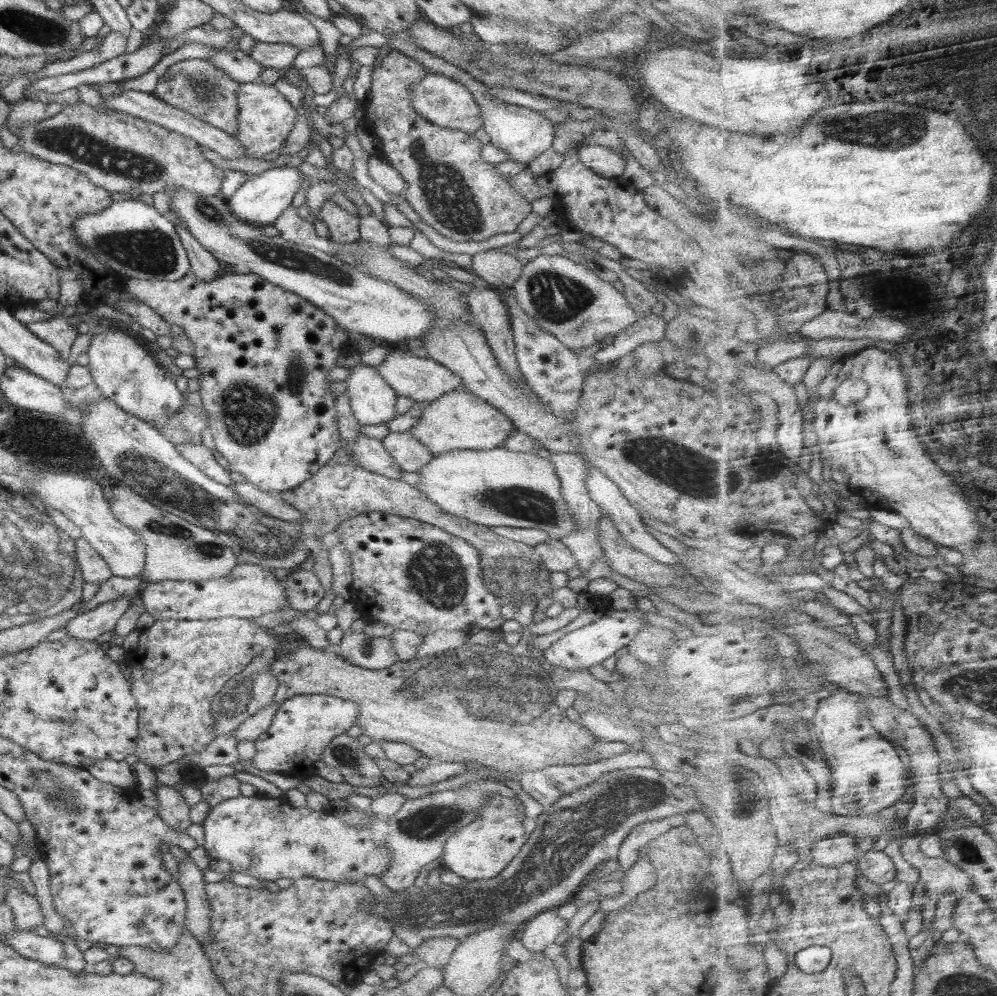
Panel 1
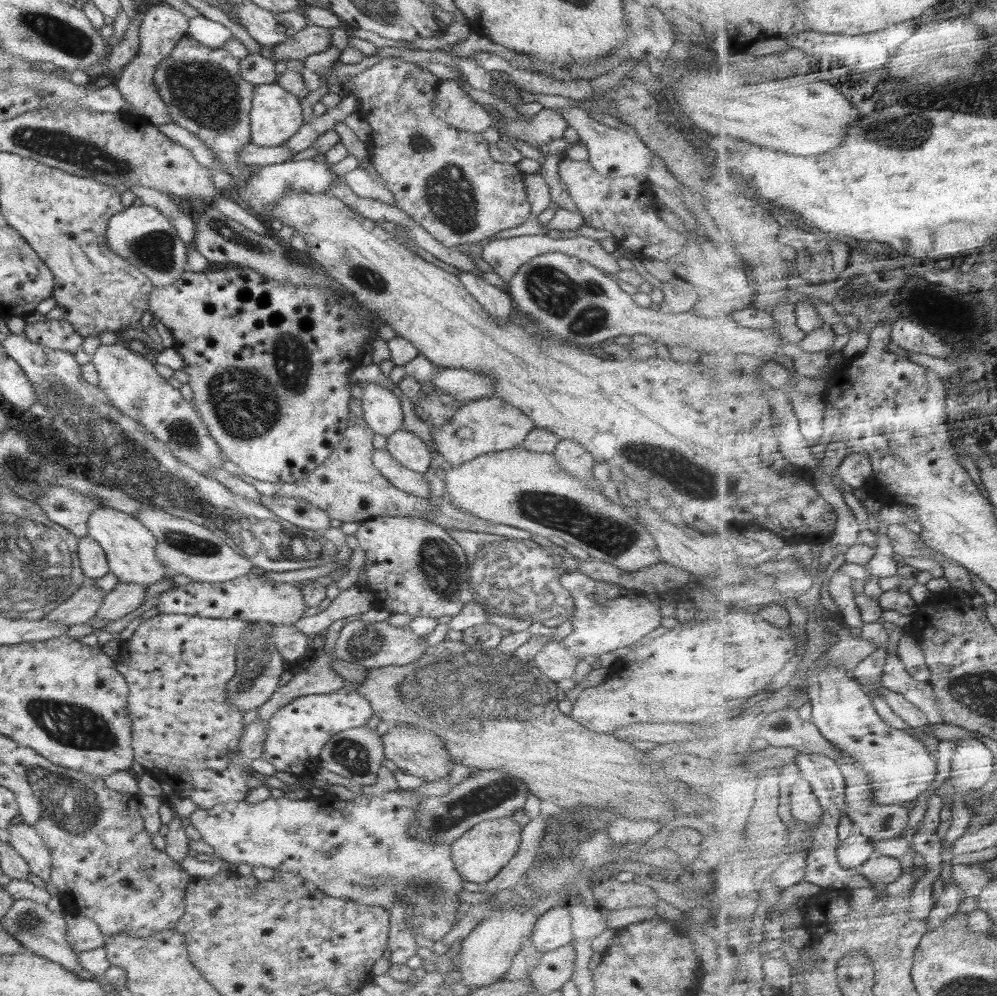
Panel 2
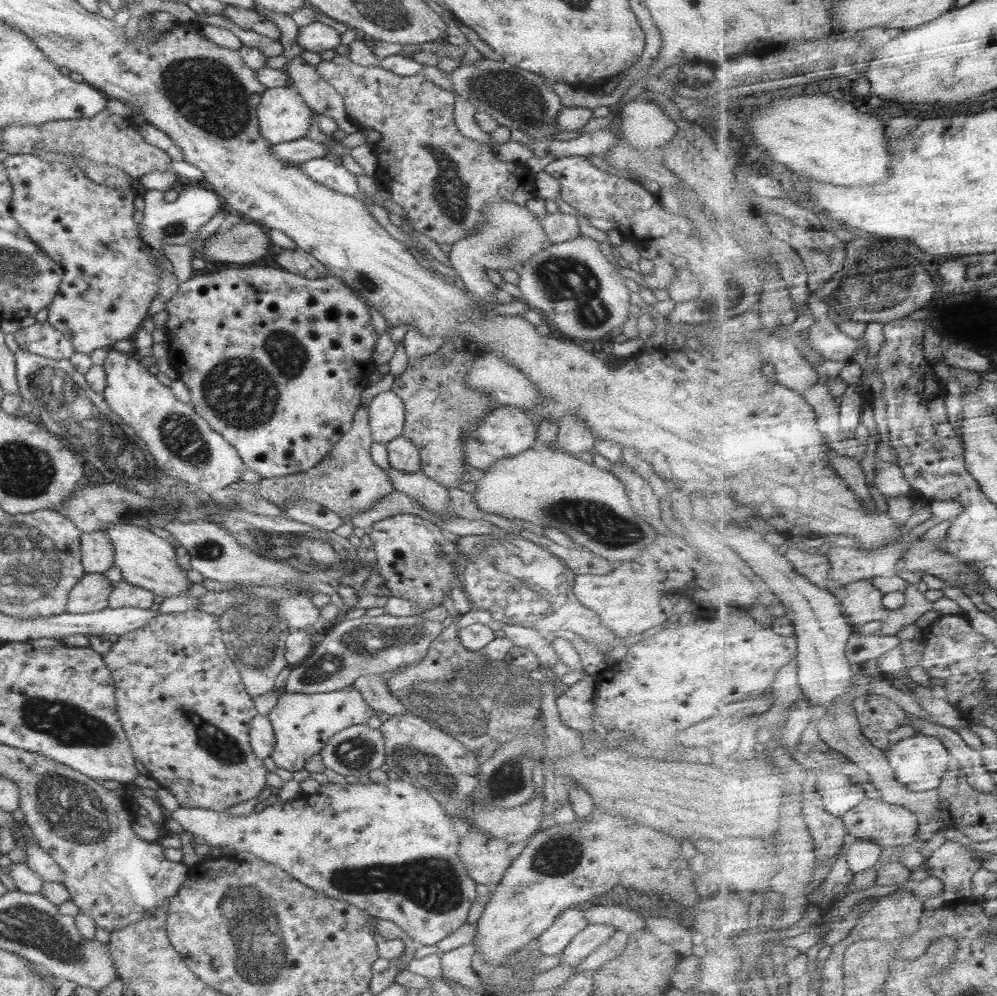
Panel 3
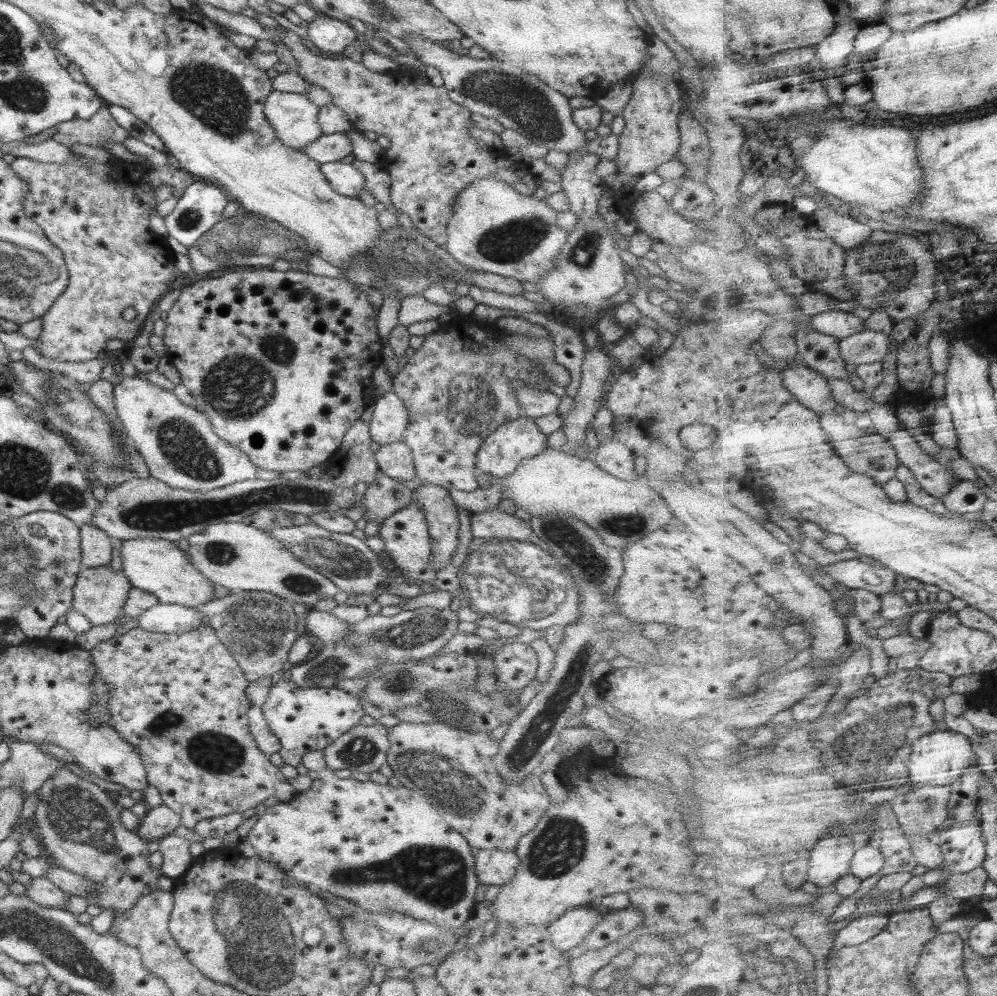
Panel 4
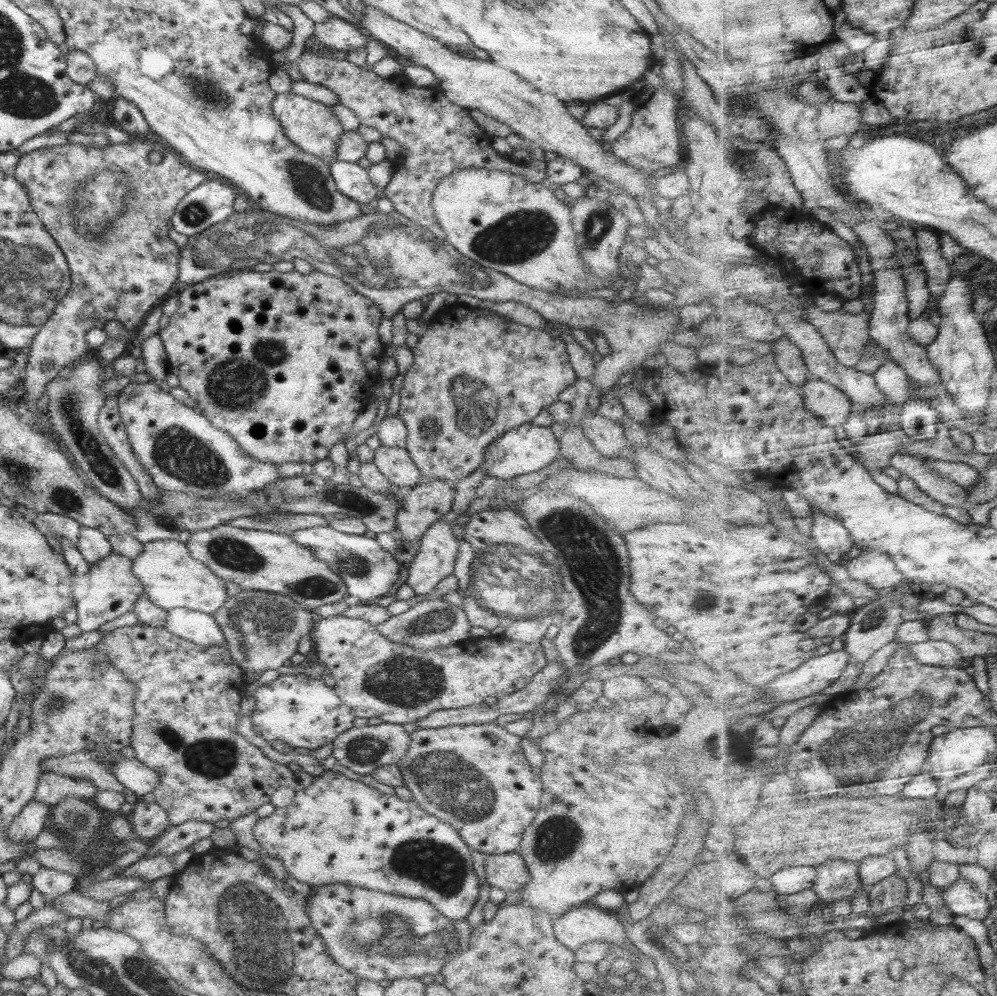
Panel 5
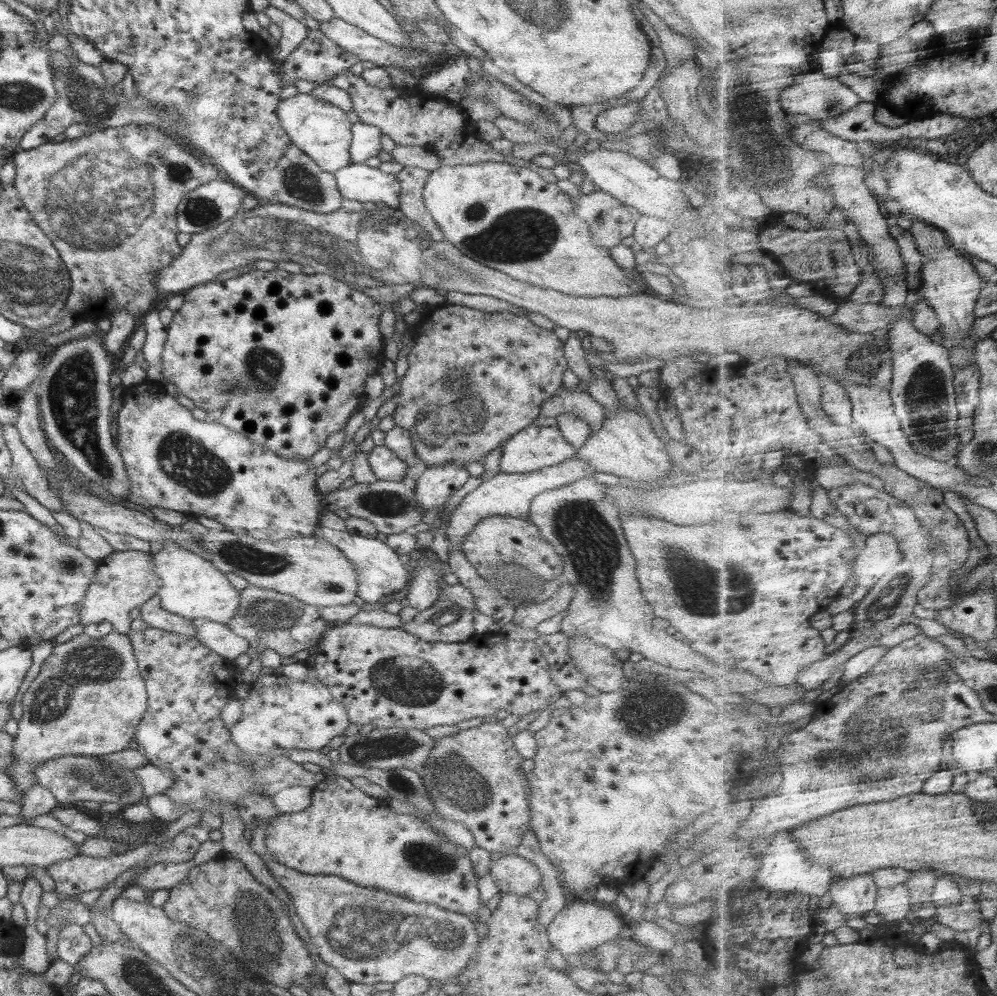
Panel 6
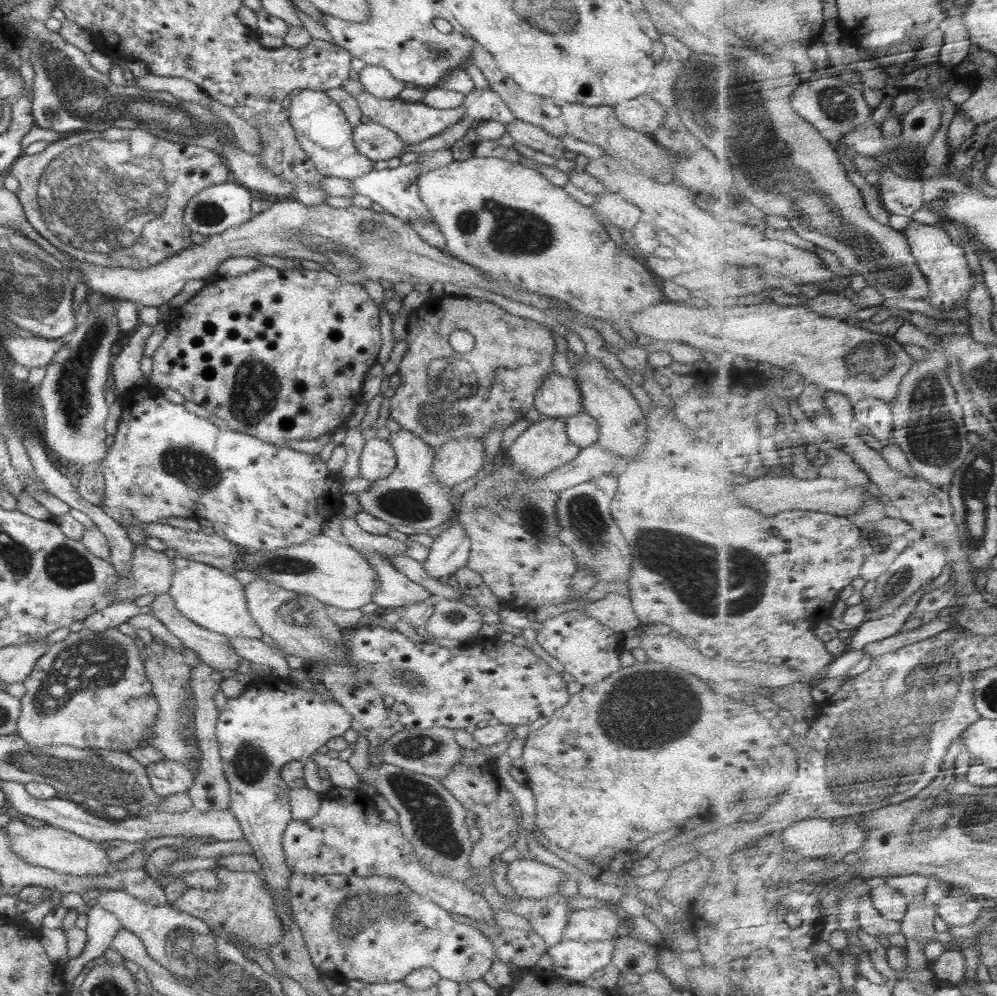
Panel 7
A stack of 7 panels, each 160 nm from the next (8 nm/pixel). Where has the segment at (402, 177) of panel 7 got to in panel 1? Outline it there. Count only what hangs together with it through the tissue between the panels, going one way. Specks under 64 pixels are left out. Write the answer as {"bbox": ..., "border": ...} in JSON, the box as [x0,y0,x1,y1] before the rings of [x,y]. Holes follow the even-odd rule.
{"bbox":[227,165,302,228],"border":[[[284,165],[251,175],[247,181],[227,200],[232,214],[241,221],[260,228],[272,225],[292,204],[292,199],[300,188],[302,171],[296,167]]]}

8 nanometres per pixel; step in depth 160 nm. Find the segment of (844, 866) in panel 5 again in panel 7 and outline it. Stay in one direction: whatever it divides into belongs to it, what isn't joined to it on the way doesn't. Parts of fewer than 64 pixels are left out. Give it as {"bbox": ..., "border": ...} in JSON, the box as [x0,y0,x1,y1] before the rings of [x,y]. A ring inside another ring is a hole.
{"bbox":[858,892,902,937],"border":[[[869,892],[866,896],[860,898],[858,904],[860,926],[866,932],[874,936],[886,937],[894,936],[902,932],[902,924],[899,921],[890,922],[880,910],[875,907],[873,894]],[[894,926],[894,928],[892,928]]]}

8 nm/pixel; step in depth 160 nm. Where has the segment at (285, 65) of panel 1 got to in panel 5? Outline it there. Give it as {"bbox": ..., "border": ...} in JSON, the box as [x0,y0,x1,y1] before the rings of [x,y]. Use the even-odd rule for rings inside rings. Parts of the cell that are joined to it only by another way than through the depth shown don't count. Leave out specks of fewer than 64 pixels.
{"bbox":[314,15,370,54],"border":[[[331,15],[328,21],[314,24],[314,36],[328,48],[348,54],[351,50],[366,47],[370,37],[356,25]]]}

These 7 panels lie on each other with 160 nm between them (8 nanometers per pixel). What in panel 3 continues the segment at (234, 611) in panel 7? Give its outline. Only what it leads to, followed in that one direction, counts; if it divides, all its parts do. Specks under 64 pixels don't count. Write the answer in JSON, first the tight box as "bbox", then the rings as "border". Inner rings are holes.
{"bbox":[104,523,191,596],"border":[[[118,523],[106,525],[104,534],[114,548],[114,565],[121,570],[122,578],[128,583],[145,588],[155,596],[188,595],[191,581],[186,577],[186,571],[176,561],[175,546],[156,536],[149,529],[135,525]]]}

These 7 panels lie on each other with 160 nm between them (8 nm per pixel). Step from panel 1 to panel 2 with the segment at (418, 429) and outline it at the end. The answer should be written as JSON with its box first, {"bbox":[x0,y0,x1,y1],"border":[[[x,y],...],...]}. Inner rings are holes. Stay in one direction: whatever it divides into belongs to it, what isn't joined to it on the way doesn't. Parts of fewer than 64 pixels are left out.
{"bbox":[433,397,535,465],"border":[[[498,397],[477,398],[461,403],[459,410],[445,424],[434,429],[433,442],[440,459],[450,465],[462,465],[488,452],[520,447],[535,424],[522,411]]]}

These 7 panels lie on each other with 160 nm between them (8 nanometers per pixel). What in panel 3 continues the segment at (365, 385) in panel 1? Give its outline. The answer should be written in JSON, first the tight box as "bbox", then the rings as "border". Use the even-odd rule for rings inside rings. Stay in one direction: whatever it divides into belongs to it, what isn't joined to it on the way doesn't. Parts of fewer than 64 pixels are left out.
{"bbox":[367,390,405,444],"border":[[[390,390],[379,393],[367,409],[373,442],[387,444],[403,433],[405,406],[395,392]]]}

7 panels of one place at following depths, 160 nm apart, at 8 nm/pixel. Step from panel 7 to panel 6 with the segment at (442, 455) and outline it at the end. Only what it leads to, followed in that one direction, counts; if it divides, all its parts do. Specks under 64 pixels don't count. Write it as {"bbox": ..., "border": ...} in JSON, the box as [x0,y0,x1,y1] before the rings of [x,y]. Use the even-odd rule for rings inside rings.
{"bbox":[414,464,469,512],"border":[[[446,464],[438,468],[427,468],[418,478],[414,488],[414,500],[422,512],[438,510],[469,480],[469,473],[458,464]]]}

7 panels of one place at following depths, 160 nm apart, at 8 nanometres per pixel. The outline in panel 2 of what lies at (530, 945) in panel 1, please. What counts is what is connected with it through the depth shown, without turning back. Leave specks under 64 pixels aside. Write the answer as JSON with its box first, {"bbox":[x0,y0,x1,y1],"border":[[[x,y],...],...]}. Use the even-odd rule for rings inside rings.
{"bbox":[529,903,571,954],"border":[[[565,903],[553,906],[540,915],[535,925],[535,934],[529,938],[538,953],[544,954],[571,943],[571,920],[569,907]]]}

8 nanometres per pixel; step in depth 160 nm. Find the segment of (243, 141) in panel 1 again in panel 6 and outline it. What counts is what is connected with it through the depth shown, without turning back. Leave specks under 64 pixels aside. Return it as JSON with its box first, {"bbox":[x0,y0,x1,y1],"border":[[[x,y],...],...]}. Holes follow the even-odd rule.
{"bbox":[277,93,353,174],"border":[[[298,93],[278,100],[277,115],[292,144],[304,151],[324,171],[334,174],[352,163],[350,144],[353,125],[347,114],[337,106],[310,93]]]}

